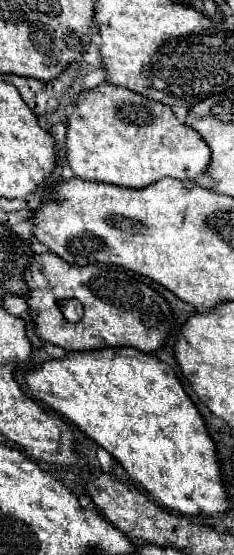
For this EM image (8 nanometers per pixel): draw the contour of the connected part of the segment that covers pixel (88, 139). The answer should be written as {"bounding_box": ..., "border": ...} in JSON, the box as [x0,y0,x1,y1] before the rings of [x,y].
{"bounding_box":[66,84,210,188],"border":[[[100,84],[76,98],[76,112],[66,122],[66,162],[78,178],[110,182],[126,188],[144,188],[164,176],[178,180],[198,180],[210,164],[210,148],[200,134],[176,120],[170,106],[144,98],[132,90]]]}

